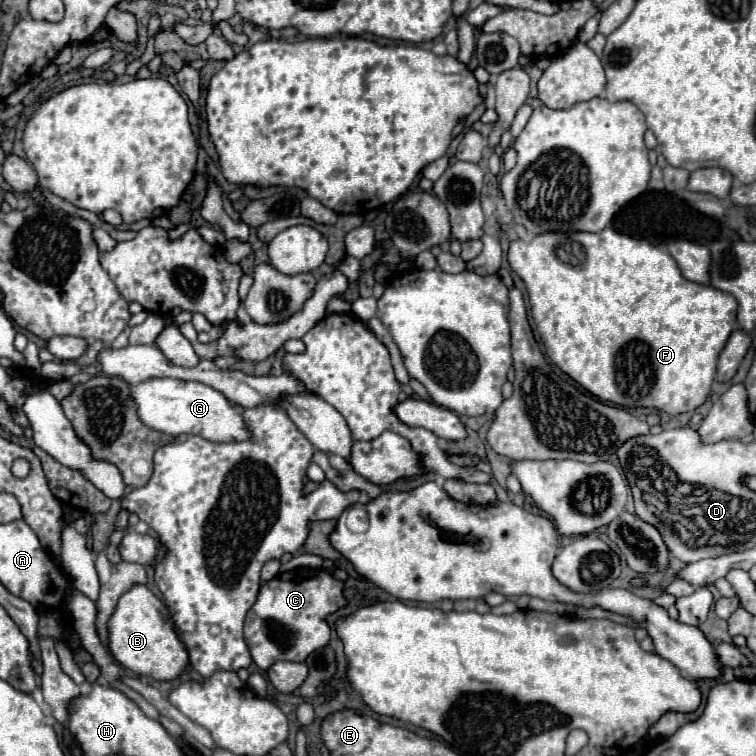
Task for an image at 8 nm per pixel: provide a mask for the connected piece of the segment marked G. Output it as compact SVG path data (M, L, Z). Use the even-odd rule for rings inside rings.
M149 378L131 386L131 398L137 404L137 416L145 426L167 432L171 436L201 434L207 440L217 442L245 440L245 436L249 436L249 432L245 432L245 424L241 424L241 412L237 412L237 406L231 404L221 392L201 382L185 382L177 378Z

